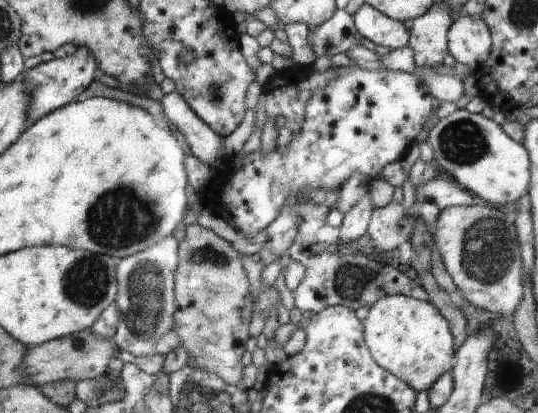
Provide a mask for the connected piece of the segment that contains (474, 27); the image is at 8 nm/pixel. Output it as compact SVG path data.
M480 16L457 17L449 27L447 40L449 54L472 72L485 62L492 47L490 32Z

